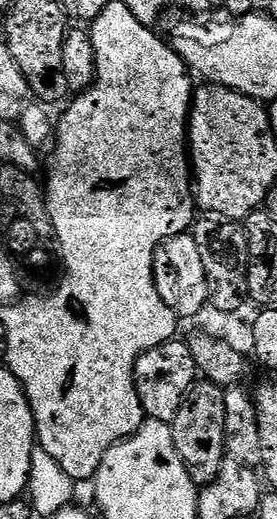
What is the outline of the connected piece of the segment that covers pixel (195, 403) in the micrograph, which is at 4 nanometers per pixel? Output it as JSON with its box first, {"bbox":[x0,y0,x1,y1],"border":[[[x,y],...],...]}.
{"bbox":[171,382,226,488],"border":[[[197,382],[194,390],[185,399],[178,417],[171,425],[174,433],[174,445],[178,449],[178,457],[182,457],[182,461],[186,465],[186,473],[190,473],[197,488],[209,487],[218,477],[226,462],[226,401],[224,400],[224,391],[215,383]]]}

